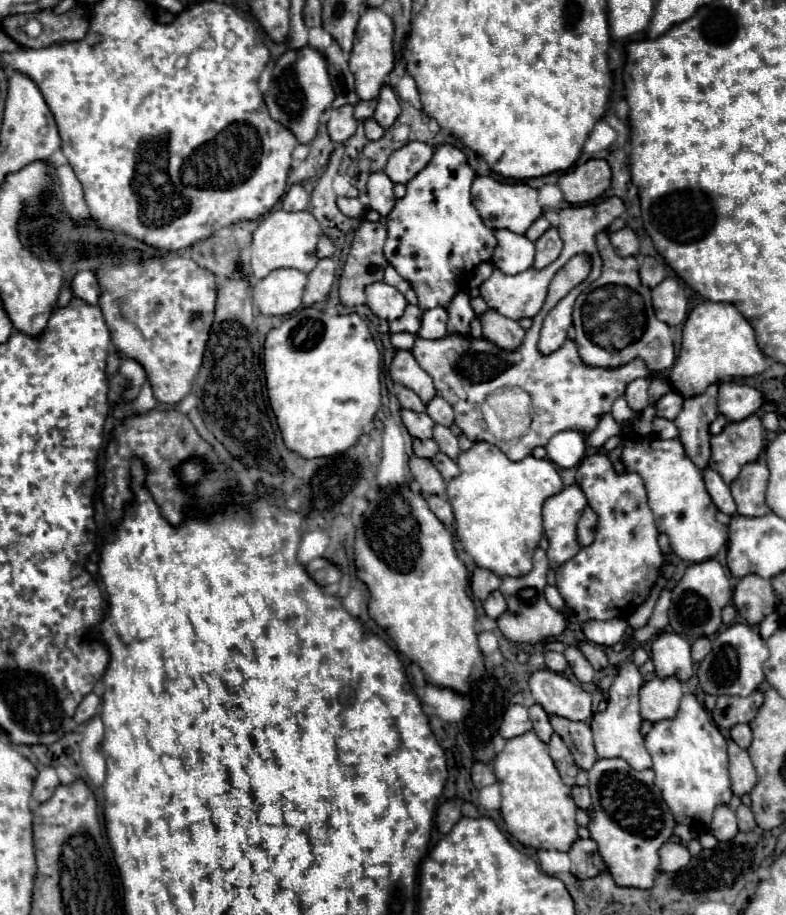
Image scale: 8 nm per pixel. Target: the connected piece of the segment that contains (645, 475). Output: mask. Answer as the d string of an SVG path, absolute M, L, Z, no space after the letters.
M626 439L620 459L628 473L638 473L642 477L658 531L670 537L670 547L680 559L700 563L704 559L712 559L726 545L728 527L716 521L716 505L704 487L702 473L686 457L678 439Z

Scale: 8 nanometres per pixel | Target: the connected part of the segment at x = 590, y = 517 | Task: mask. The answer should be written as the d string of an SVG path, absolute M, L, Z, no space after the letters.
M586 507L582 513L582 519L578 523L578 541L582 547L586 547L594 541L596 523L598 523L598 515L592 511L592 507Z

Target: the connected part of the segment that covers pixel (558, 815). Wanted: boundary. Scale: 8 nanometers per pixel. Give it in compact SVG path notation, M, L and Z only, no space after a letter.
M534 731L508 739L502 753L494 761L494 775L502 791L502 817L508 833L526 847L568 851L578 839L576 803L570 787L564 785L560 773L548 755L548 745L540 743Z

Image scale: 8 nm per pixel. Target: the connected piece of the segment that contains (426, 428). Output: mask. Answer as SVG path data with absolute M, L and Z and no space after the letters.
M402 409L402 423L404 427L408 429L408 433L412 437L418 437L418 439L432 439L432 429L434 429L434 423L432 419L426 415L426 413L416 413L416 411L408 411L408 409Z

